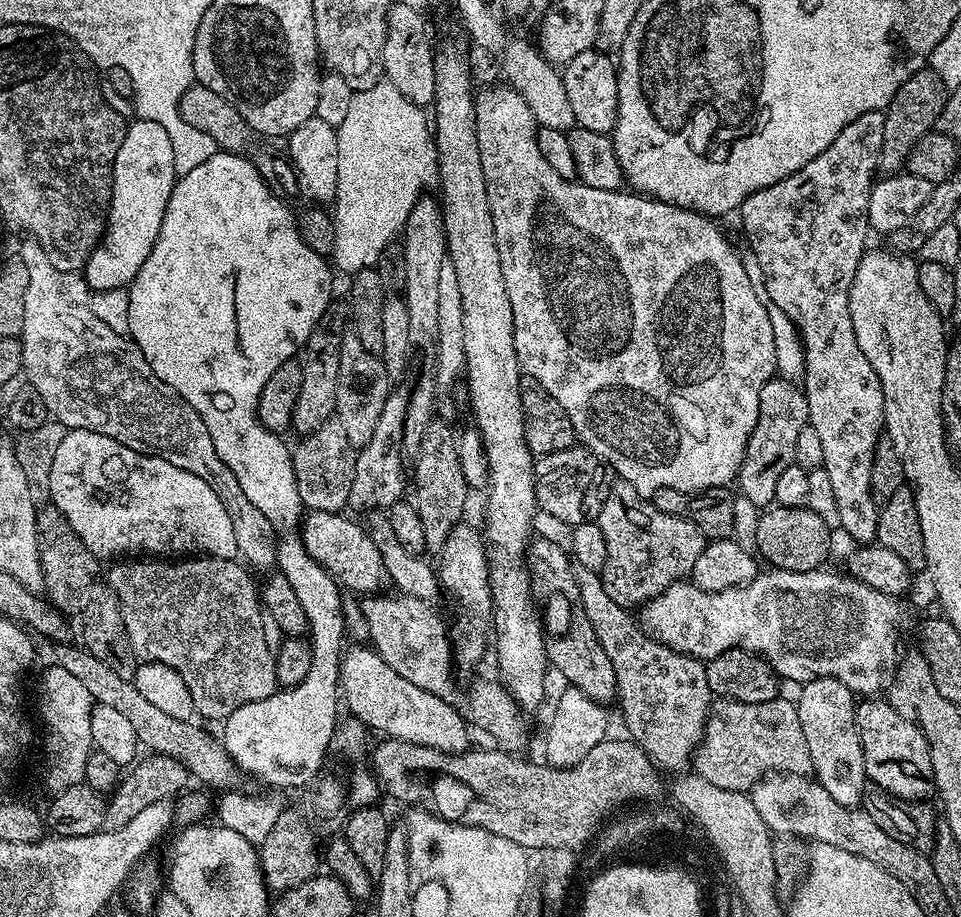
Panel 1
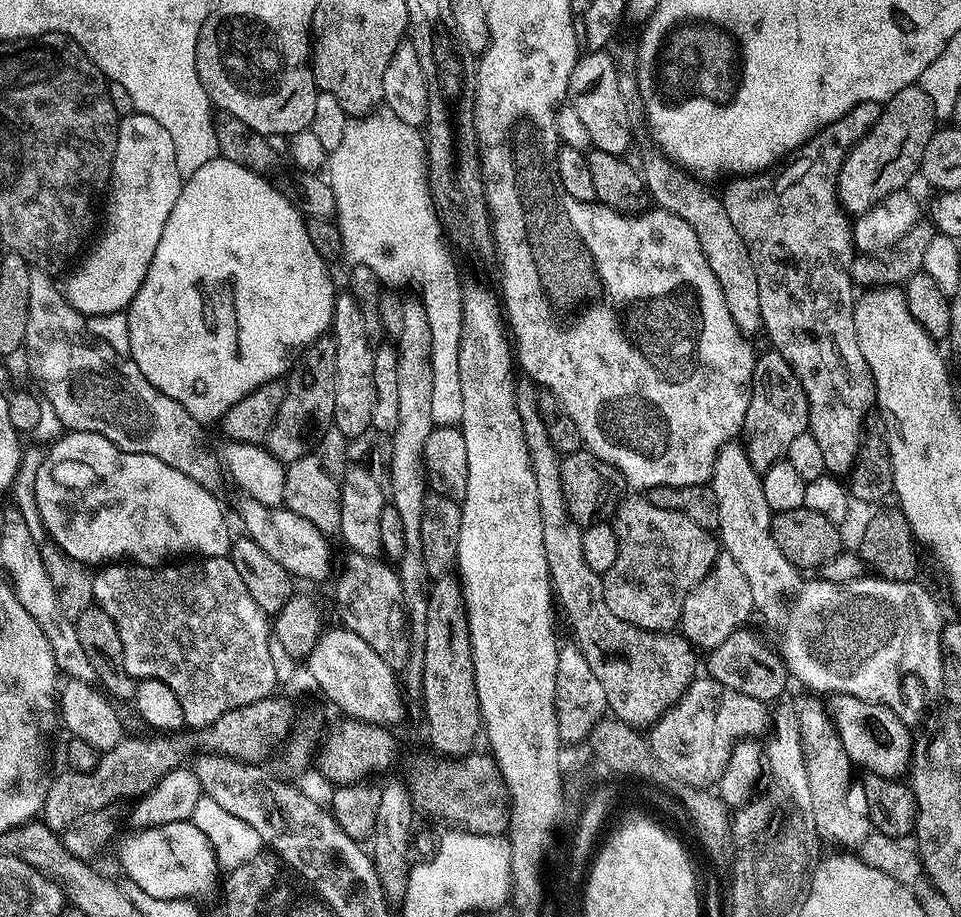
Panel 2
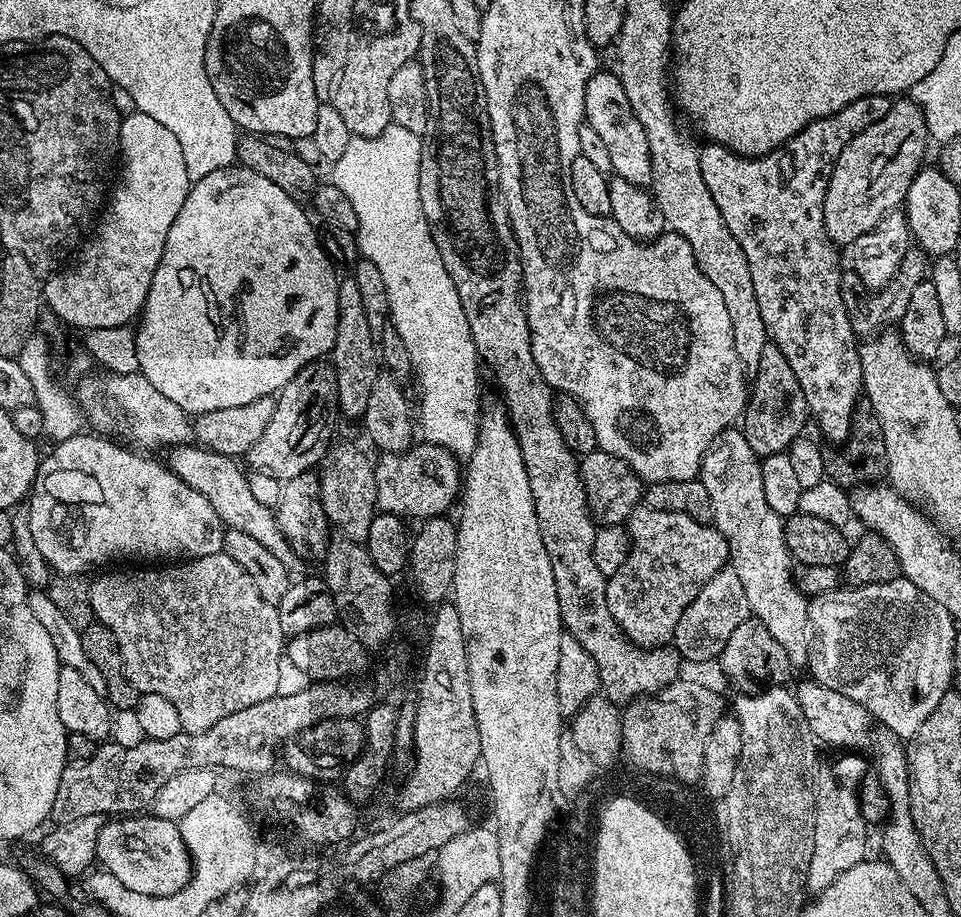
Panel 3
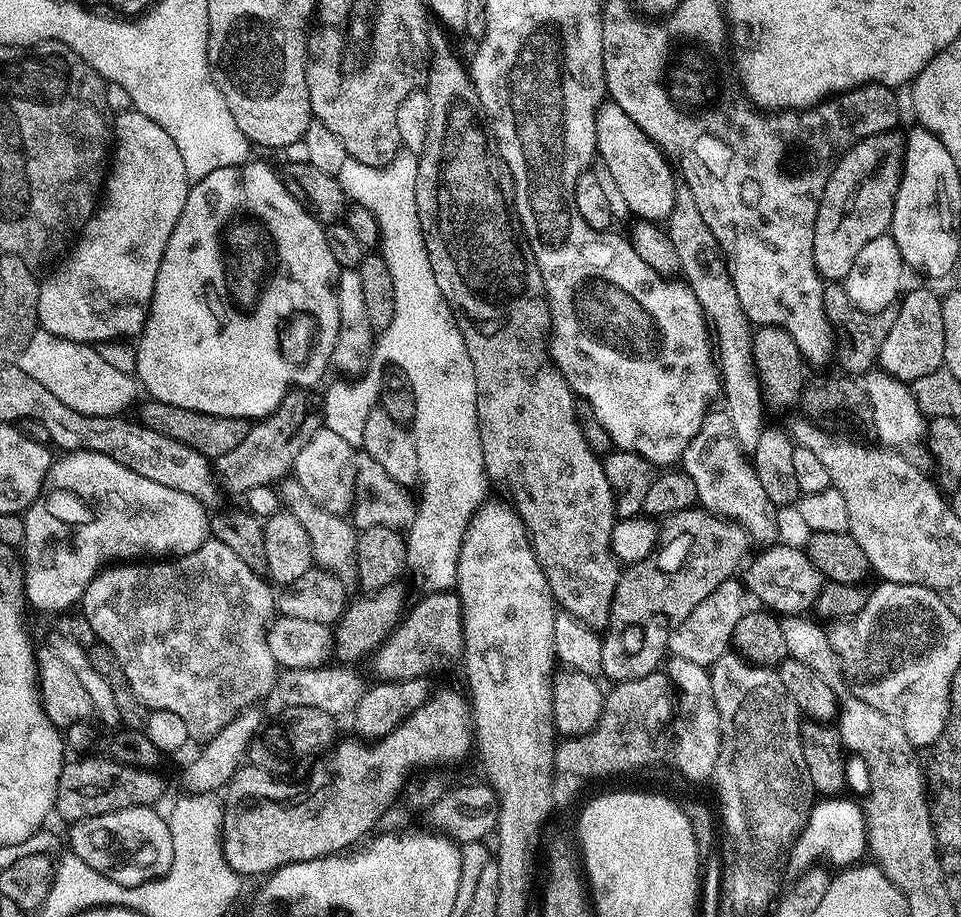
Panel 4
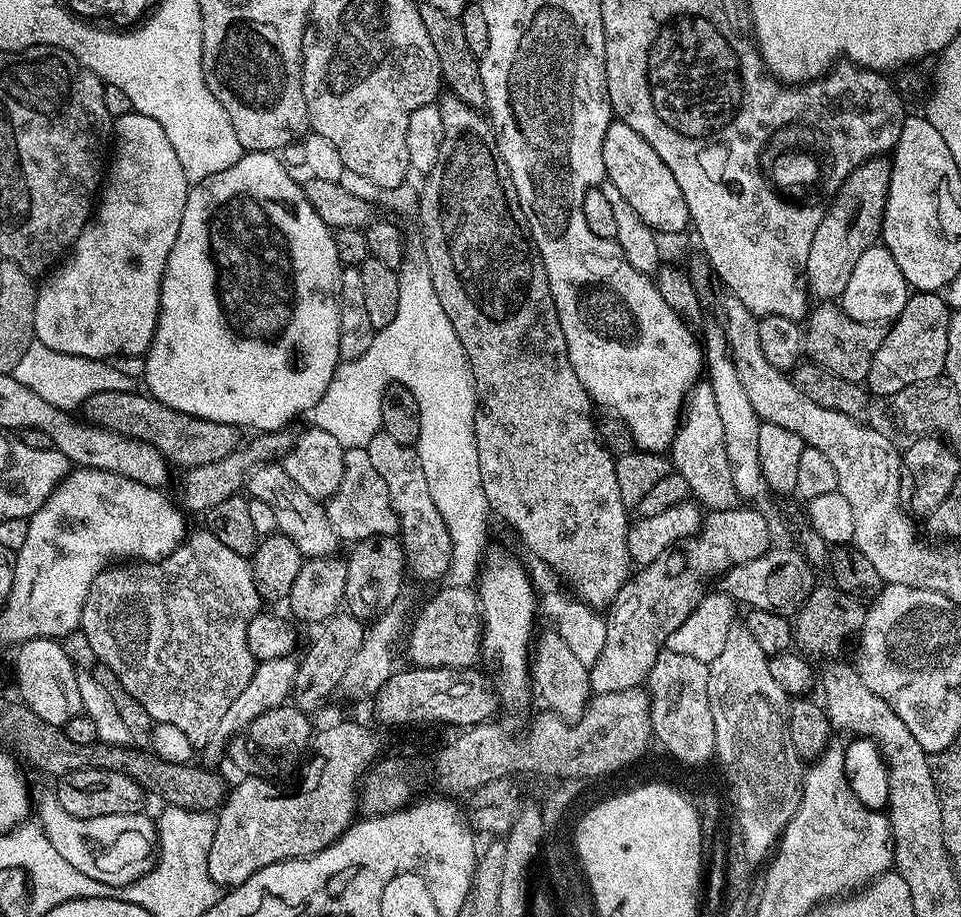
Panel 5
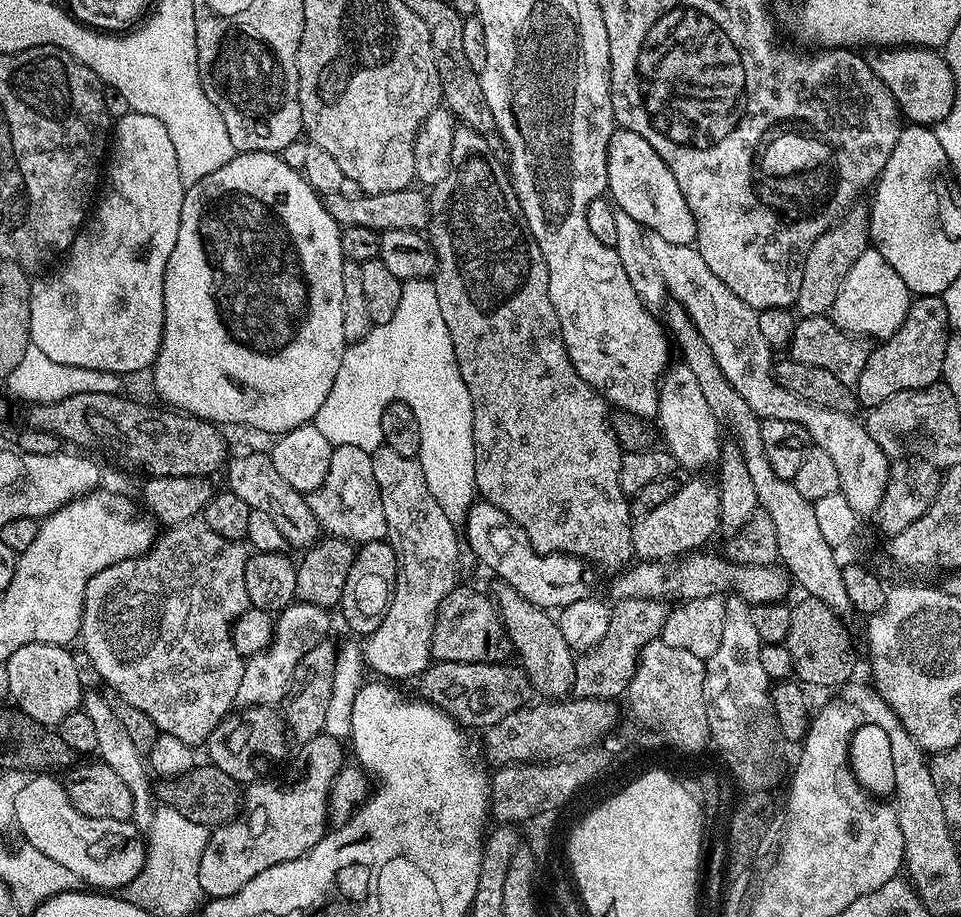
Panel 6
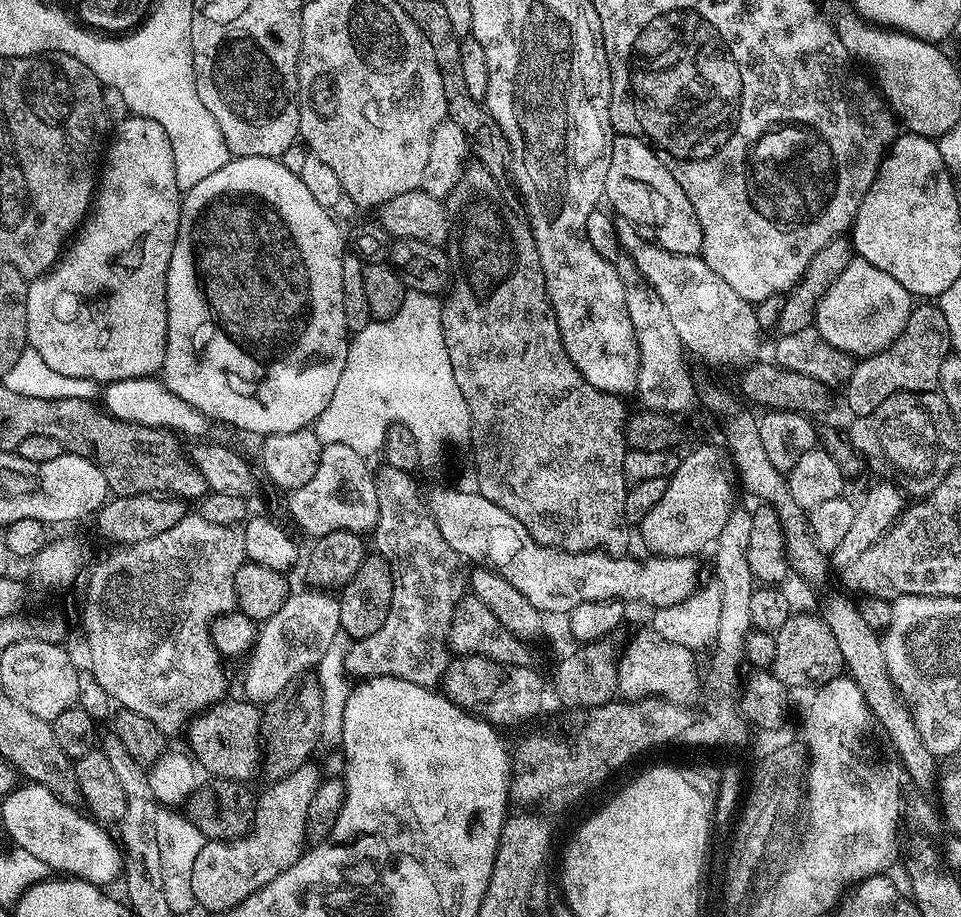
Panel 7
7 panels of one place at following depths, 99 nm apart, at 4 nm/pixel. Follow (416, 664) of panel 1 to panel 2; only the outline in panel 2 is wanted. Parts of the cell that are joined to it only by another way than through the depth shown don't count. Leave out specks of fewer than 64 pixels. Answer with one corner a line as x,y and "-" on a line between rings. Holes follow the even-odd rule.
349,555
340,581
336,584
336,608
340,611
339,623
350,629
378,658
382,658
394,670
403,669
410,649
408,618
404,608
400,573
380,558

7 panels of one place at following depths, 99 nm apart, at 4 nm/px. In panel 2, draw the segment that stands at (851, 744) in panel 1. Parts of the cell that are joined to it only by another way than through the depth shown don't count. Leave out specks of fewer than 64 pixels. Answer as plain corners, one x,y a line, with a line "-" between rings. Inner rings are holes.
816,696
804,699
796,710
796,725
799,730
800,747
808,776
809,793
816,828
823,839
834,840
848,846
859,846
871,833
871,820
868,814
858,808
852,810
848,800
850,786
854,784
854,765
841,742
831,713

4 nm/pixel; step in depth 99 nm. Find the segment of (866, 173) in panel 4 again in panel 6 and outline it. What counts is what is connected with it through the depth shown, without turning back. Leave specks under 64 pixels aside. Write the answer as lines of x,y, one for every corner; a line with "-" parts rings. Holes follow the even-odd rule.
853,206
810,246
810,254
806,254
806,262
802,266
802,286
798,290
798,298
794,305
801,317
822,316
831,313
834,298
838,298
838,289
850,274
850,266
862,258
862,254
870,246
868,239
868,208

